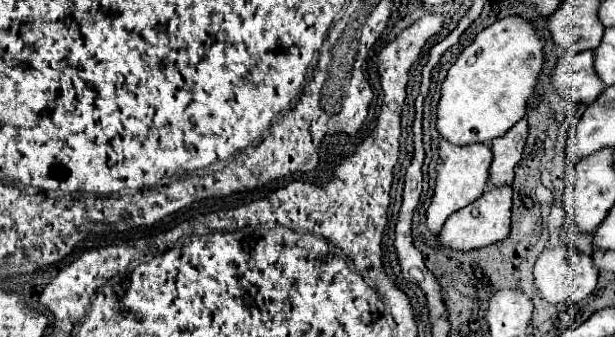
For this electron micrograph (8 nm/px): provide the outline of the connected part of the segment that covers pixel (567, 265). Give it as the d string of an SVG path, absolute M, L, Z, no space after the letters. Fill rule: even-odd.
M559 246L555 250L551 250L551 248L545 250L535 262L533 276L535 276L535 288L539 290L541 298L547 304L561 304L561 302L577 304L585 296L589 296L597 286L597 268L595 268L593 260L587 254L575 256L567 246Z

